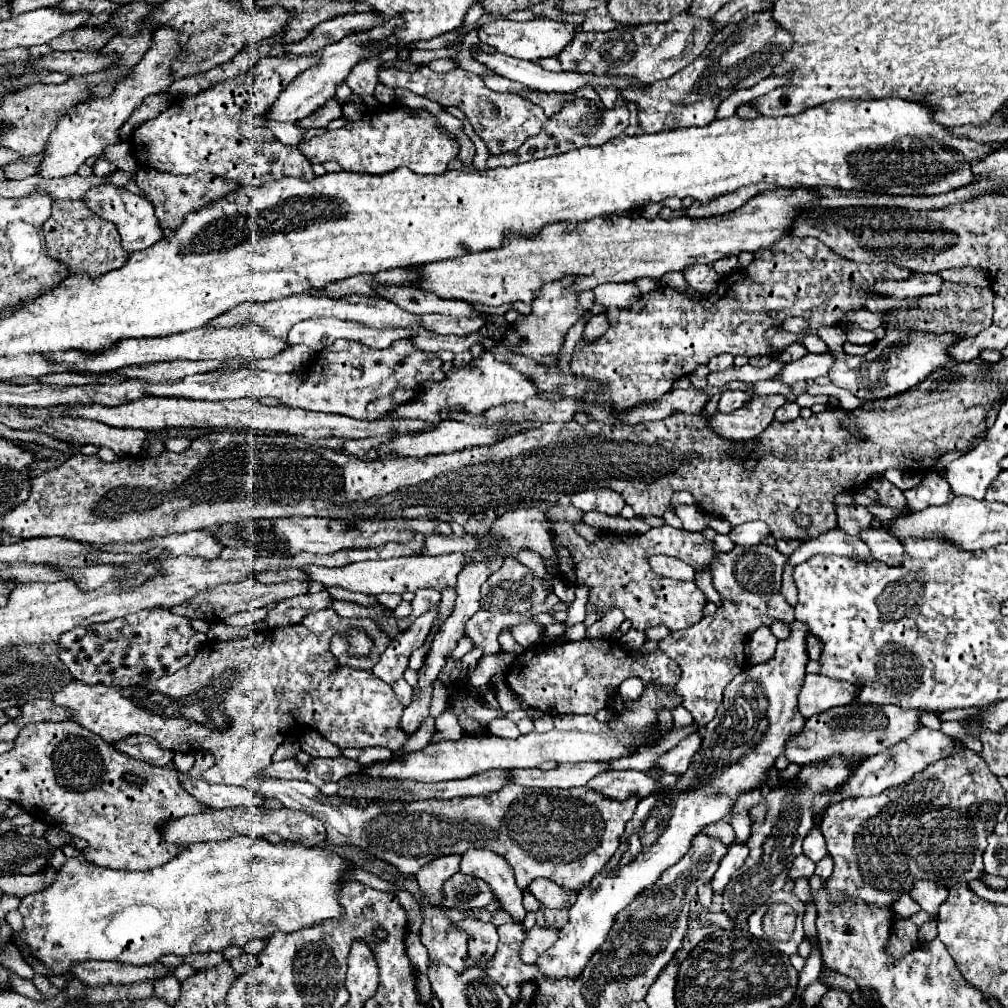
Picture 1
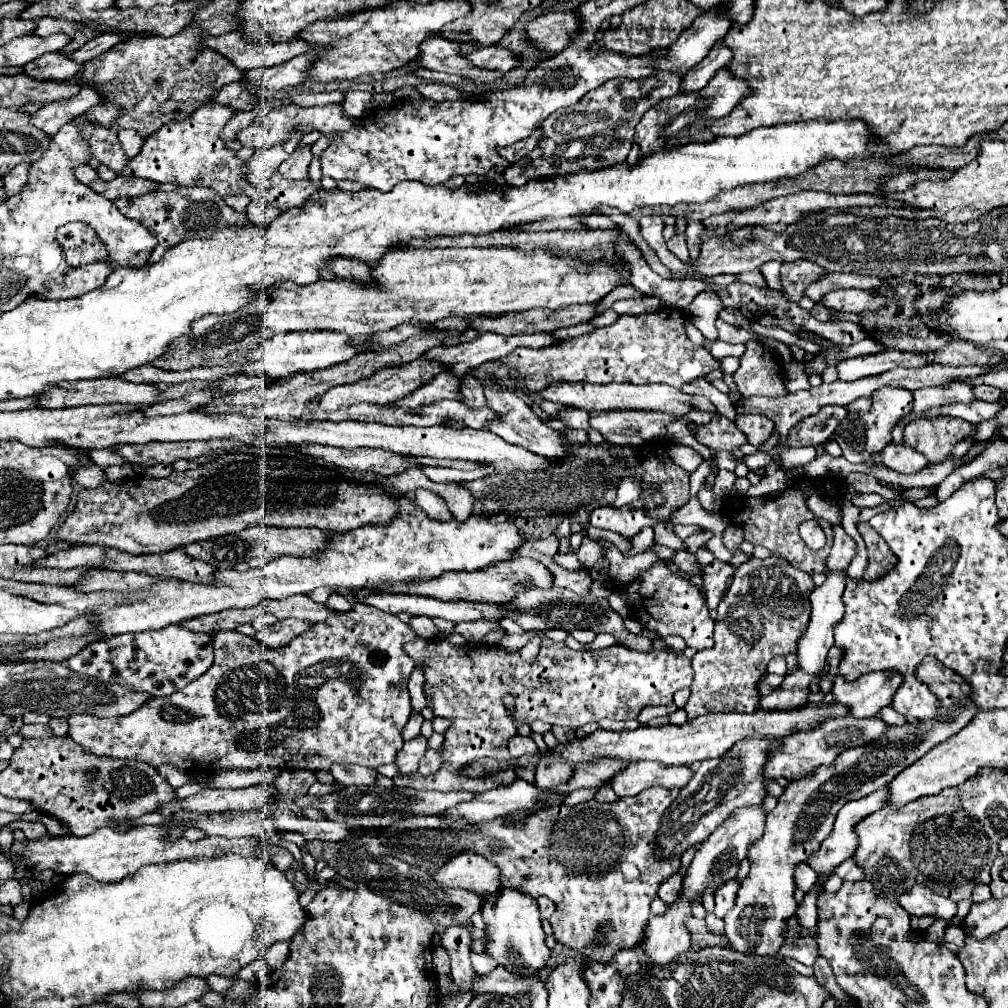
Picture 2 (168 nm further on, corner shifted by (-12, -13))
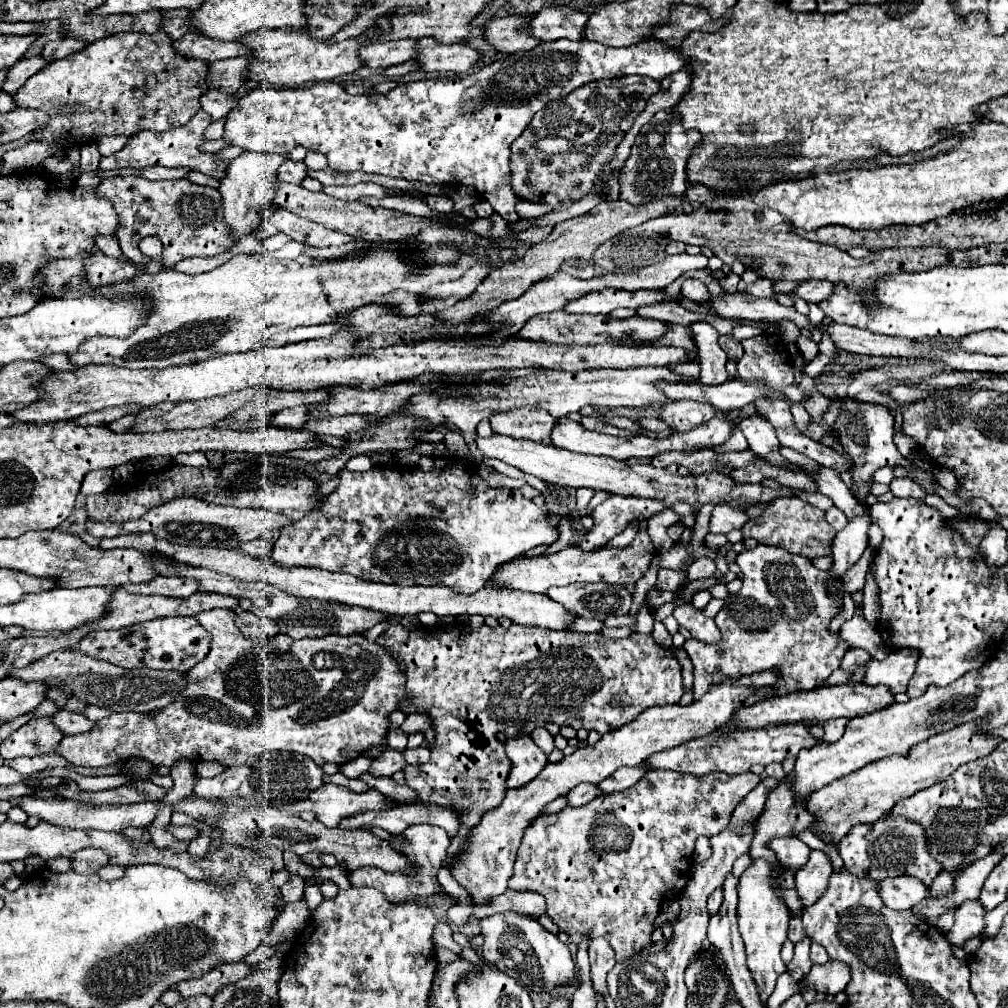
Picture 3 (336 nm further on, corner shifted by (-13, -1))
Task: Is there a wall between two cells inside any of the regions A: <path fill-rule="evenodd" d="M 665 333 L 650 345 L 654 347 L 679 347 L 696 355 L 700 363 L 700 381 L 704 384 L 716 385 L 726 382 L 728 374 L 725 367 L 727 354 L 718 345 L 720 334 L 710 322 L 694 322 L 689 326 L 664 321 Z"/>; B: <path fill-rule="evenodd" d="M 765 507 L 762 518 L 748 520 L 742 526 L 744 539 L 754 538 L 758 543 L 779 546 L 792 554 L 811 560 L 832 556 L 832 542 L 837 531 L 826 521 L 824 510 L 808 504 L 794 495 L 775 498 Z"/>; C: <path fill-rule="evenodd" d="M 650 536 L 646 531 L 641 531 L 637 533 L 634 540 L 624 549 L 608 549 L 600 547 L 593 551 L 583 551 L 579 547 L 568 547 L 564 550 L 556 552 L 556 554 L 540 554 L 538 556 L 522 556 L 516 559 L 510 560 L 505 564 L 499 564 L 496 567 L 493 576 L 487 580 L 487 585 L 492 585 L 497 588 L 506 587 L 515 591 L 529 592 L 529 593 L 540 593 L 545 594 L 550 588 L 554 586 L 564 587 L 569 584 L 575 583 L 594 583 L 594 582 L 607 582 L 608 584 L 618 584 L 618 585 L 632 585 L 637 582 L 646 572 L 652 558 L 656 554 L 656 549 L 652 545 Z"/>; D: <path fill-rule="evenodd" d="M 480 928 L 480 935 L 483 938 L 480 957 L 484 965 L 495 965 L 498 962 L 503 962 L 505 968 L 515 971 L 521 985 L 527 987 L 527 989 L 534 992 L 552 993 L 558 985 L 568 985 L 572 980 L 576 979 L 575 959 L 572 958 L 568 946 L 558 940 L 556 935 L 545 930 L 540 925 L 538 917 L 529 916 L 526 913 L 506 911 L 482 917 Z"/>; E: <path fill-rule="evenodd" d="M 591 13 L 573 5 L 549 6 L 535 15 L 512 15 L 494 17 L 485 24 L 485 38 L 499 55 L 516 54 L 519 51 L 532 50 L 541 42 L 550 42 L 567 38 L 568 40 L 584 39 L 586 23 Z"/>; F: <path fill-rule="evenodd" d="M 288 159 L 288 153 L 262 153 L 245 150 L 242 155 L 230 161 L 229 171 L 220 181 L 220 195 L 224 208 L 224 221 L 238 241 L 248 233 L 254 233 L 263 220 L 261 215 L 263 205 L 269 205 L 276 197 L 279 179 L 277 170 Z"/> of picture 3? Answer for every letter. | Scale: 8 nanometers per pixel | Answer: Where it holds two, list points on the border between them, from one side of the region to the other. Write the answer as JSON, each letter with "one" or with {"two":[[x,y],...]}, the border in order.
{"A":{"two":[[689,326],[693,341],[697,347],[696,355]]},"B":"one","C":"one","D":"one","E":{"two":[[533,15],[528,22],[529,31],[543,40]]},"F":"one"}

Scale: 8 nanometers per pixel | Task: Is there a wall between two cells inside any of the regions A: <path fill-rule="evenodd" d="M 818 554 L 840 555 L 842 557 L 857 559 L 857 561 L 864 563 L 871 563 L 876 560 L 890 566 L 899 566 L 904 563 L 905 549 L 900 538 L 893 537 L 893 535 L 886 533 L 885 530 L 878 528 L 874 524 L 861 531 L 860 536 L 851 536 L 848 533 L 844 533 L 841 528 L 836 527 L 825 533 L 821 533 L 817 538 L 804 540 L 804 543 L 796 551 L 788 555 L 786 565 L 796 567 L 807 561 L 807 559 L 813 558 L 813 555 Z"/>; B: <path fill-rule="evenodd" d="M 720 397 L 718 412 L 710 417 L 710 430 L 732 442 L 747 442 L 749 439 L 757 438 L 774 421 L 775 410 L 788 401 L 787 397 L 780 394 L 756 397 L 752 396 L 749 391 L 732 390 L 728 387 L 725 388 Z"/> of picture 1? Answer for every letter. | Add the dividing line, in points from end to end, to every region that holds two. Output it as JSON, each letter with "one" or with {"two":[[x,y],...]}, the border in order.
{"A":{"two":[[860,536],[872,556],[876,559]]},"B":{"two":[[752,396],[740,408],[728,413],[718,412]]}}

